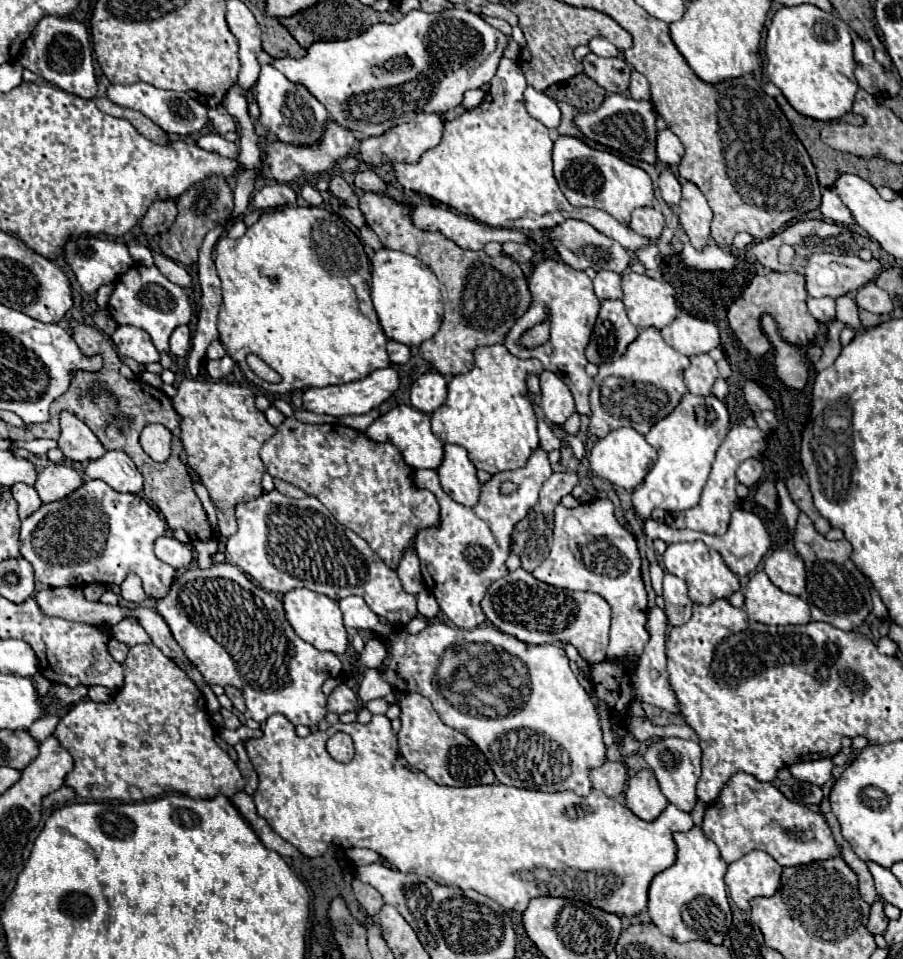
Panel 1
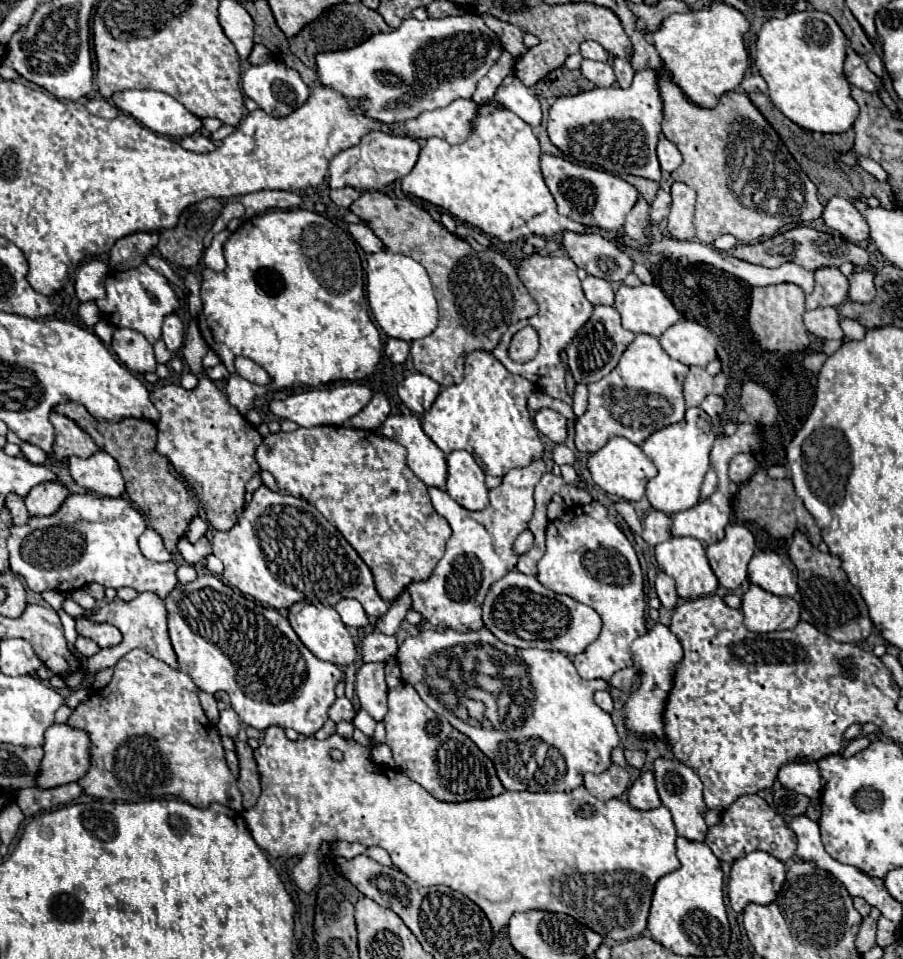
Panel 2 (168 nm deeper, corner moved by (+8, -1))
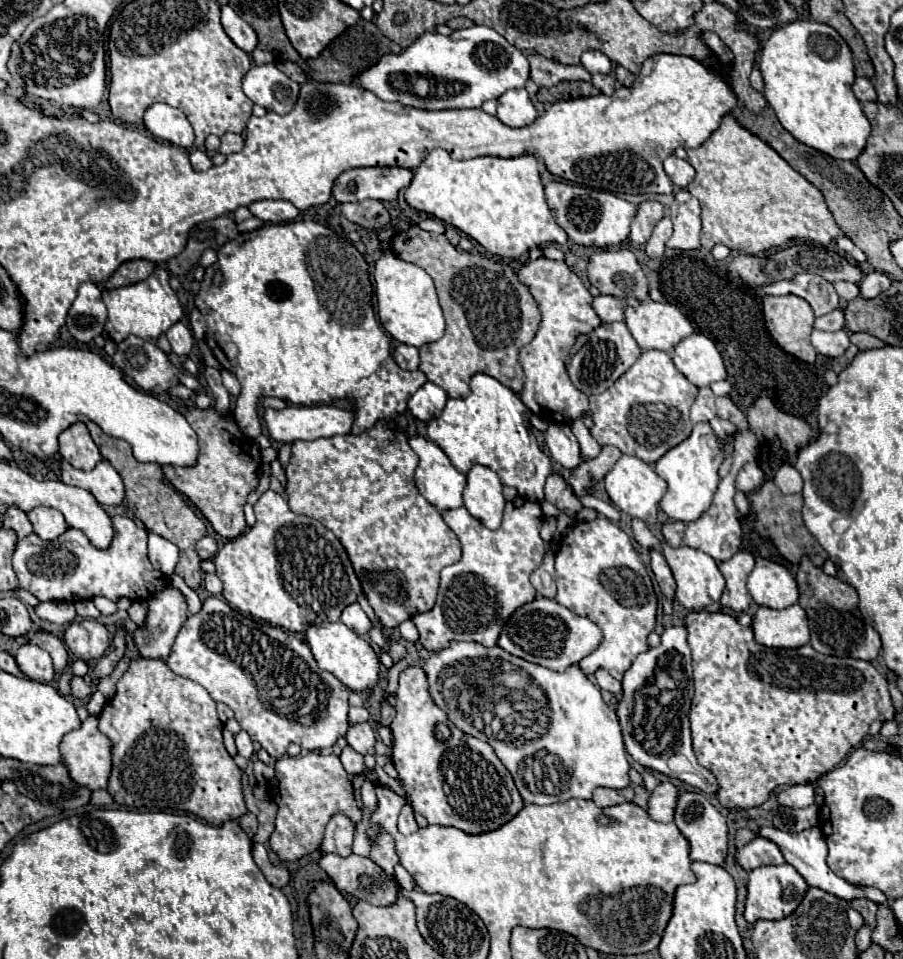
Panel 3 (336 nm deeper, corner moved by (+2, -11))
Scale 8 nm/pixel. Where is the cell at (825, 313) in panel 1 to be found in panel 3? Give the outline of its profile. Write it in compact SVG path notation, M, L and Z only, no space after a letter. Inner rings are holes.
M812 331L812 347L816 353L826 355L826 357L840 357L848 349L850 339L846 331L836 331L836 333L826 333L826 331Z

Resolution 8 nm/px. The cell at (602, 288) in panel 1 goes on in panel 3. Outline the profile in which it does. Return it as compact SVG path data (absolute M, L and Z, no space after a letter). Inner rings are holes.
M600 295L594 299L594 311L602 319L602 323L624 321L624 303L618 297Z

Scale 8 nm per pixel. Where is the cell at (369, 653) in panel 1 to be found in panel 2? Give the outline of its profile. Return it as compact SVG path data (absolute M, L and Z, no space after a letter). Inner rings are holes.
M368 633L362 641L362 661L364 663L386 663L392 659L398 651L398 641L394 635L384 635L384 633Z

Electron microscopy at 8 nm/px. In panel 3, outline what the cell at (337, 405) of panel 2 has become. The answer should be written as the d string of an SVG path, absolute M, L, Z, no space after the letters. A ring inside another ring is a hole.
M288 405L280 411L266 409L264 411L264 423L268 427L268 435L278 443L294 443L298 439L314 441L322 437L334 437L334 435L346 435L350 433L354 415L346 409L332 407L332 405L316 405L316 407L304 407L304 405Z

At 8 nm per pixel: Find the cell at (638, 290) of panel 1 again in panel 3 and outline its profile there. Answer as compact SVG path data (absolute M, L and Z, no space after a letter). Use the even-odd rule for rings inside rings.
M644 301L638 303L636 307L626 307L626 325L640 345L640 349L658 349L658 351L672 351L684 337L696 333L694 325L688 321L688 317L672 303L654 303L654 301Z

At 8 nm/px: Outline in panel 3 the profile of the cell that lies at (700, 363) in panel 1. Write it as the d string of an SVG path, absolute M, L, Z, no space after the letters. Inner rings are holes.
M702 387L690 409L690 417L694 423L700 423L700 421L708 421L710 417L714 417L714 413L716 413L714 395L712 395L710 387Z

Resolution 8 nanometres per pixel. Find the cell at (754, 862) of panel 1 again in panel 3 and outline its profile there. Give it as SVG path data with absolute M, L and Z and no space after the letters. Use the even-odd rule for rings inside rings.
M788 863L752 869L750 877L748 877L748 899L746 899L744 917L748 923L756 923L760 919L774 919L774 921L784 919L792 911L796 911L796 907L802 903L806 891L808 891L808 883Z

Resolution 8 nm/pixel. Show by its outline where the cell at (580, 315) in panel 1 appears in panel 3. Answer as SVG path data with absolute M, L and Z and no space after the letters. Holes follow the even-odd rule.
M546 257L522 265L522 269L518 271L518 279L530 289L542 313L536 337L526 347L522 347L518 355L518 361L526 375L520 399L534 415L542 417L544 421L572 425L572 421L588 413L588 397L572 385L566 373L566 359L578 335L590 333L600 325L600 319L592 309L592 295L582 279L572 273L566 263Z

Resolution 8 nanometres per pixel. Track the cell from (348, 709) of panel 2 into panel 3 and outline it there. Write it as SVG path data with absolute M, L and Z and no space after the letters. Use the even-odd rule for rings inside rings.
M360 723L360 725L348 729L346 741L360 755L368 755L368 753L374 753L374 745L378 739L376 739L376 731L370 723Z

